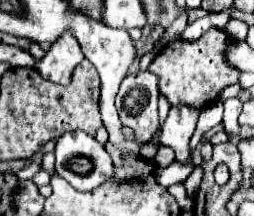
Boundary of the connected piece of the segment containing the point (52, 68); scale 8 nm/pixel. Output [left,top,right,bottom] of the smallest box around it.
[35,33,83,85]

